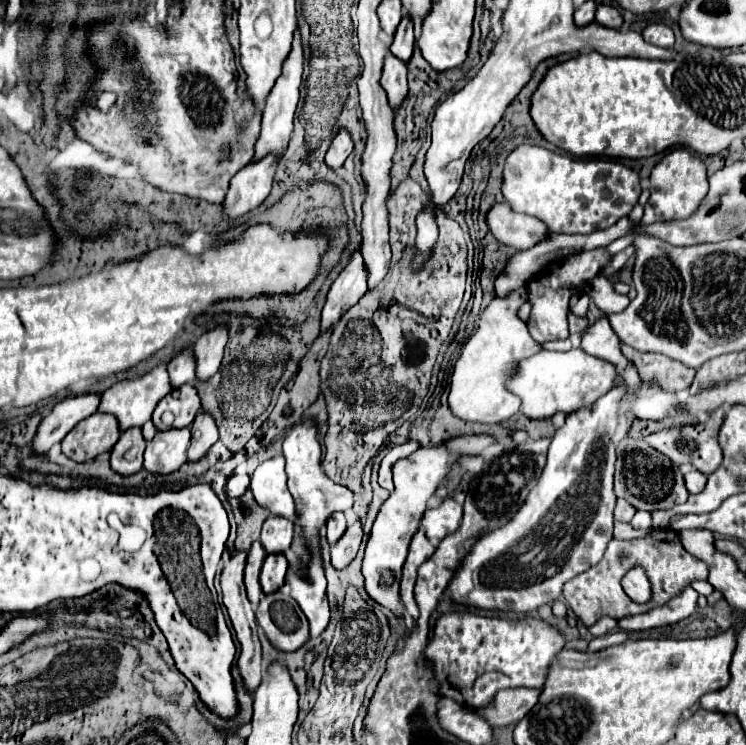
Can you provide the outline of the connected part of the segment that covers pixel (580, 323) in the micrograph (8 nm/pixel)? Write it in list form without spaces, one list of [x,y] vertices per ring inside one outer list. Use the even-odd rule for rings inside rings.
[[[569,315],[569,333],[583,333],[587,329],[587,319],[585,317],[577,317],[577,315]]]

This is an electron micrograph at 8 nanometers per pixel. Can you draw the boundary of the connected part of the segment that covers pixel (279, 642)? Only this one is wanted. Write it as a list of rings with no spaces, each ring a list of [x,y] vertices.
[[[281,591],[263,597],[257,609],[257,619],[269,643],[279,651],[297,651],[309,639],[307,617],[295,599]]]

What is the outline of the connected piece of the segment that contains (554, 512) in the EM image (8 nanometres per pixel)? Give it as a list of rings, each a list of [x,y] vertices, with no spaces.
[[[617,375],[615,387],[599,397],[599,401],[591,405],[591,409],[579,409],[577,413],[567,415],[565,425],[555,431],[543,475],[539,483],[531,489],[525,505],[507,525],[477,539],[471,553],[465,557],[463,567],[451,579],[449,589],[455,603],[515,613],[535,611],[545,603],[557,601],[561,597],[563,585],[569,579],[601,561],[607,543],[613,539],[613,473],[617,461],[613,437],[619,427],[619,401],[623,399],[623,395],[623,377]]]

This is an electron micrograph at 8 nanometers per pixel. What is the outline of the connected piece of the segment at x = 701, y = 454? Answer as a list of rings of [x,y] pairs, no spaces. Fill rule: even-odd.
[[[719,407],[715,411],[709,413],[709,419],[705,423],[697,423],[697,425],[677,425],[677,427],[669,427],[669,429],[661,429],[657,433],[645,435],[643,441],[647,445],[651,445],[653,449],[657,449],[659,453],[663,453],[665,457],[669,457],[673,463],[681,465],[681,463],[691,463],[697,471],[711,475],[719,465],[721,465],[721,447],[717,443],[717,433],[719,427],[723,423],[725,417],[725,407]]]

